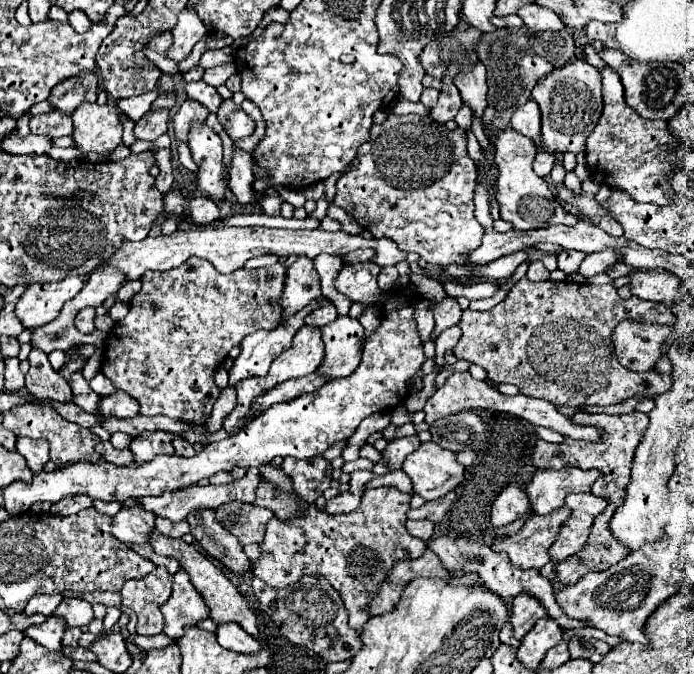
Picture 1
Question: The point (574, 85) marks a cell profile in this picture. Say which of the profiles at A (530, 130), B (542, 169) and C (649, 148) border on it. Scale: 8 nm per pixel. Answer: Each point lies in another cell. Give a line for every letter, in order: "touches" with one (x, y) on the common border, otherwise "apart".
A: touches (540, 115)
B: touches (548, 150)
C: touches (601, 111)

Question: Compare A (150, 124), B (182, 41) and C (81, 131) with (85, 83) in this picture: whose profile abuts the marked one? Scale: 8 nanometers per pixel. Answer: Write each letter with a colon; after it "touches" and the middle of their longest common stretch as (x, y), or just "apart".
A: apart
B: apart
C: touches (81, 103)

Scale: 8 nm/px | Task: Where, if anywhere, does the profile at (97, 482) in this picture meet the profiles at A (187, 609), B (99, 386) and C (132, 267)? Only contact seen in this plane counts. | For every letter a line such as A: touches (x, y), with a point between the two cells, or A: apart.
A: apart
B: apart
C: apart

